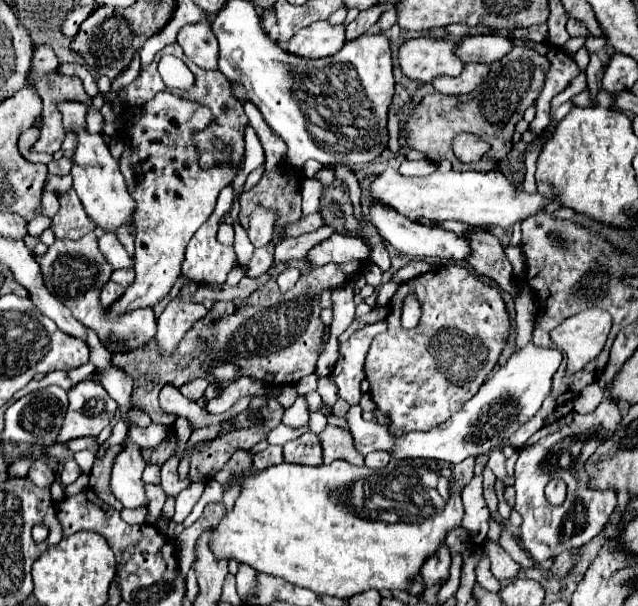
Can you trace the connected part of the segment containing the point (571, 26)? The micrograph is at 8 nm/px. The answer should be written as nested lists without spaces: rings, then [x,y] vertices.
[[[572,17],[566,21],[566,31],[568,31],[570,37],[576,37],[576,35],[580,35],[580,37],[588,37],[588,35],[590,35],[590,33],[586,31],[586,27],[584,27],[580,21],[572,19]]]

